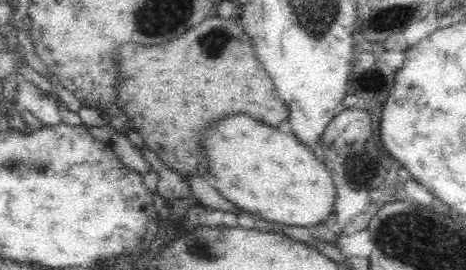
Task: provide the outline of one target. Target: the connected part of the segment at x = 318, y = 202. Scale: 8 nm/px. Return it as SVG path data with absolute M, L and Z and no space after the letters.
M239 113L221 123L213 123L205 133L203 146L205 156L209 158L208 175L213 174L217 178L217 191L240 210L283 226L304 228L325 222L336 211L338 188L333 173L313 149L305 147L297 139L293 131L284 133L279 128Z

